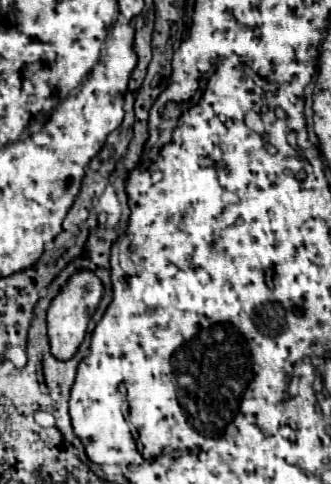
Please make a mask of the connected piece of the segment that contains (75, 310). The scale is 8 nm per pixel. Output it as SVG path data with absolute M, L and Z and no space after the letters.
M80 271L64 285L60 295L52 301L48 309L48 339L50 339L50 351L56 359L72 359L76 355L78 347L84 341L88 321L102 299L102 293L104 293L102 281L90 271Z

